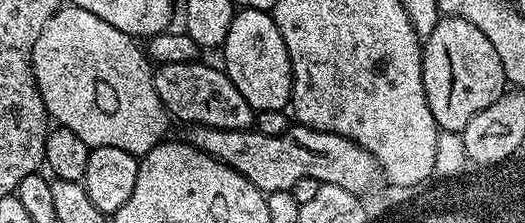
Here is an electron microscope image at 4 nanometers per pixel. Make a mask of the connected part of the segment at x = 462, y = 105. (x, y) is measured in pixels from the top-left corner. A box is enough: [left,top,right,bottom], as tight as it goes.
[421,17,507,133]

